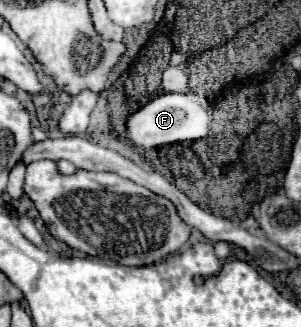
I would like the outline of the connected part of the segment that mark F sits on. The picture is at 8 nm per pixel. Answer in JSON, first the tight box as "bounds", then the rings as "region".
{"bounds":[128,93,212,149],"region":[[[168,93],[168,95],[160,95],[152,99],[150,103],[146,103],[144,107],[140,107],[136,113],[130,115],[128,137],[140,149],[160,147],[160,145],[178,143],[178,141],[194,141],[194,139],[202,139],[208,135],[210,121],[212,121],[210,113],[192,95],[182,95],[182,93],[170,95]]]}

